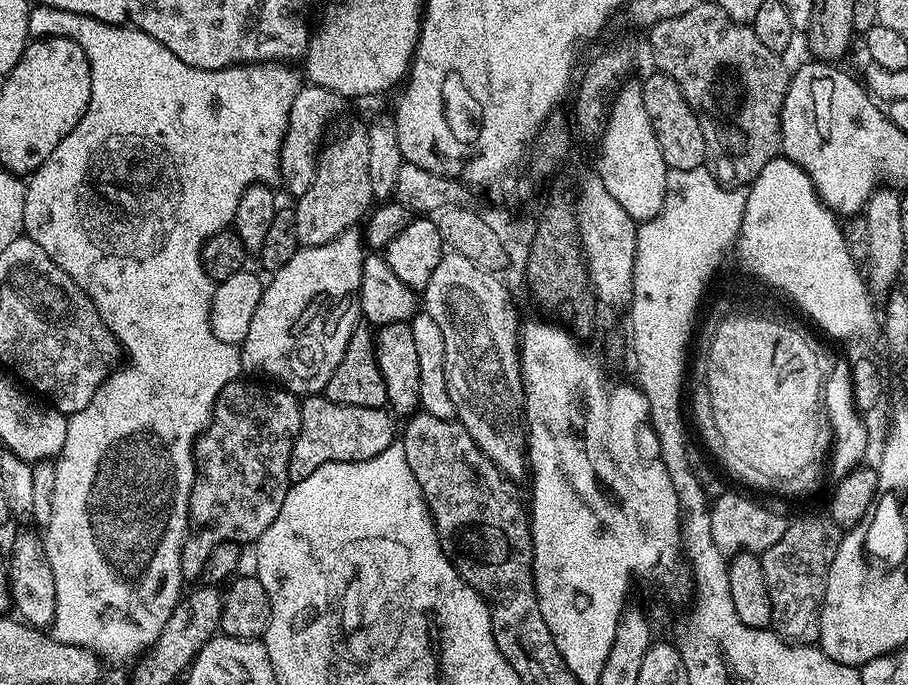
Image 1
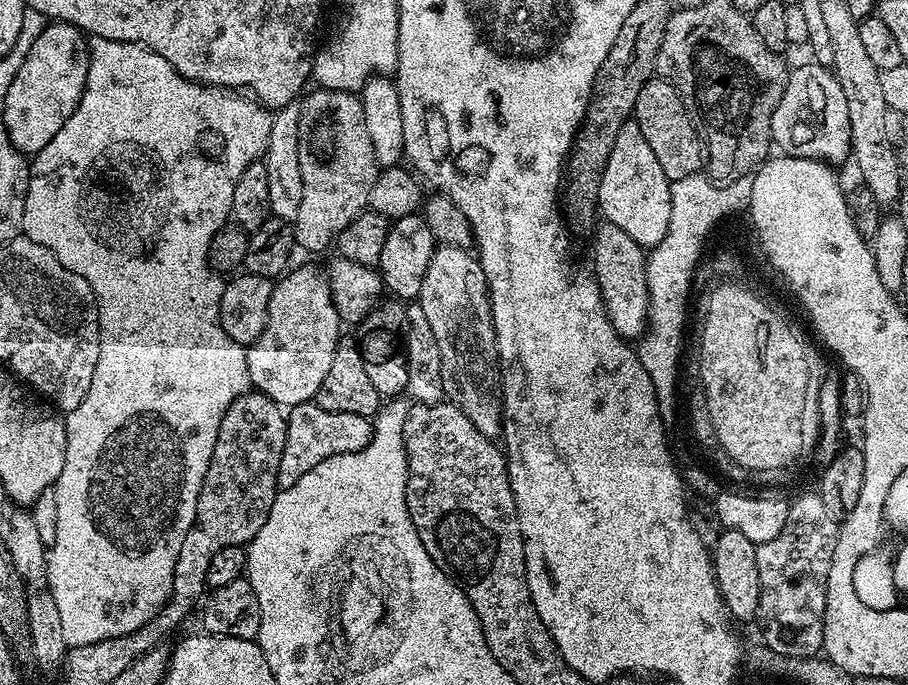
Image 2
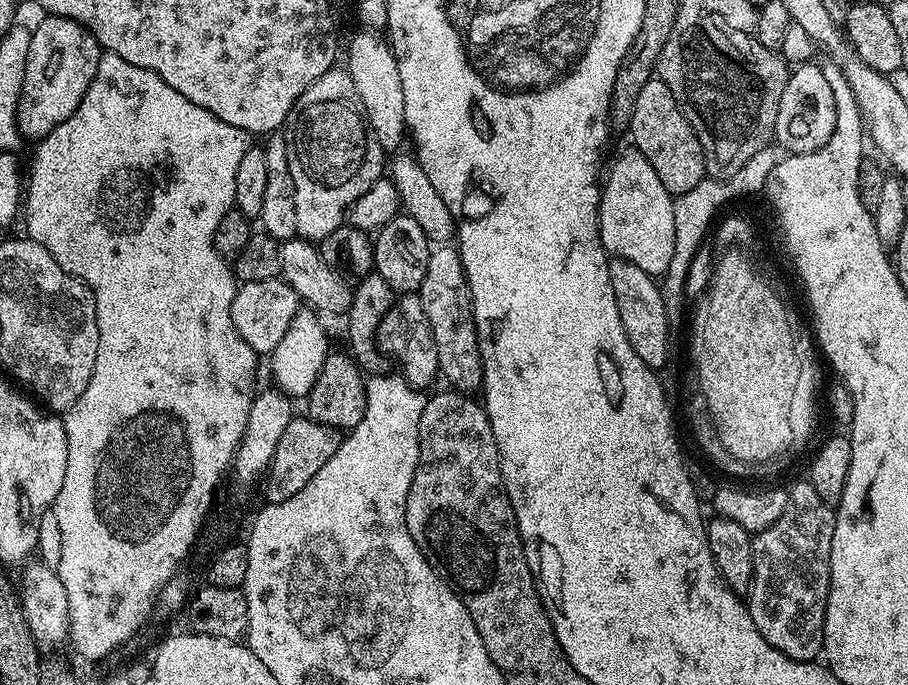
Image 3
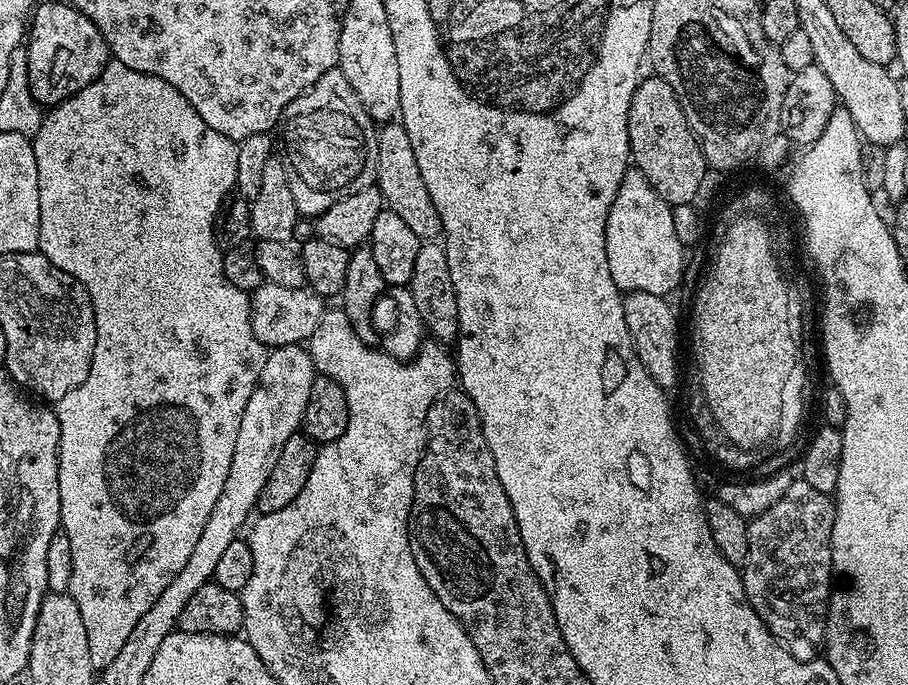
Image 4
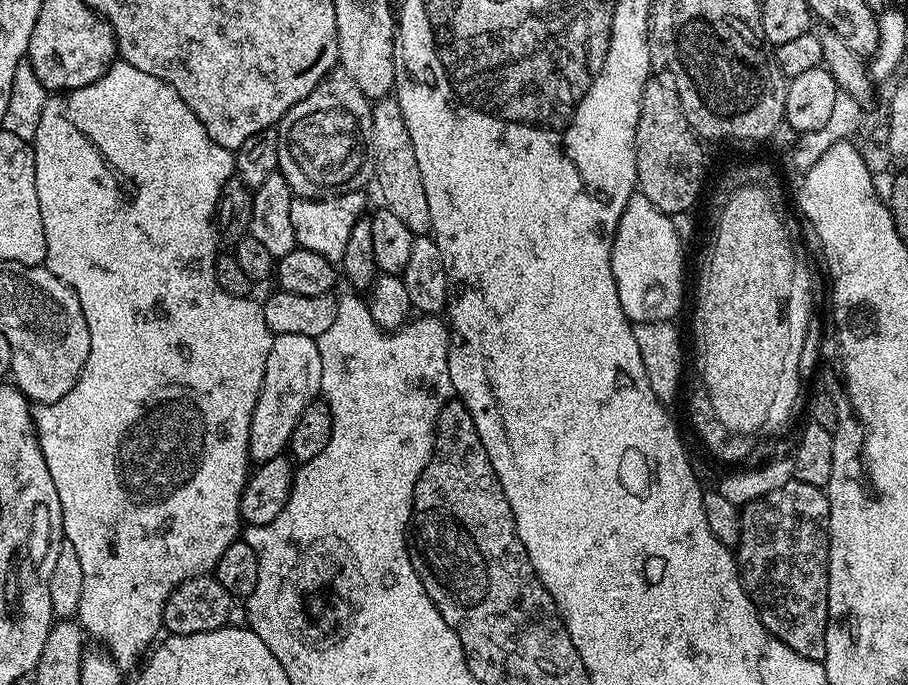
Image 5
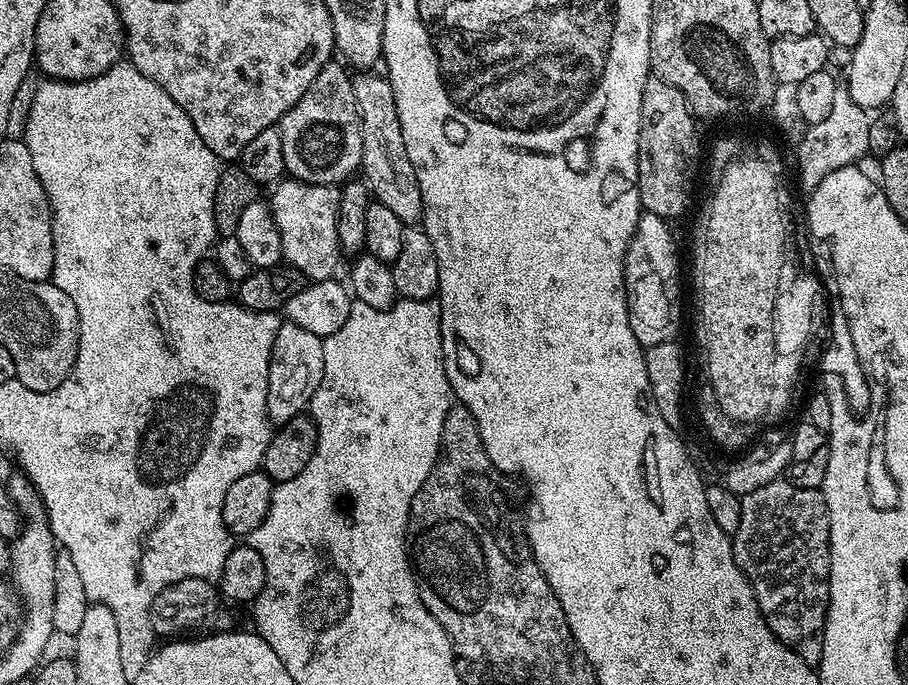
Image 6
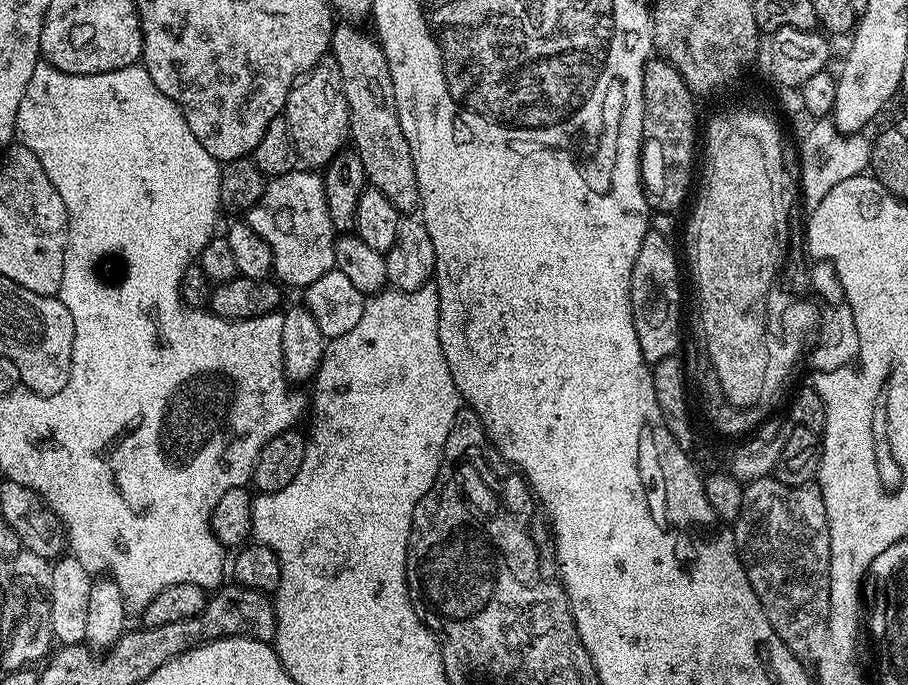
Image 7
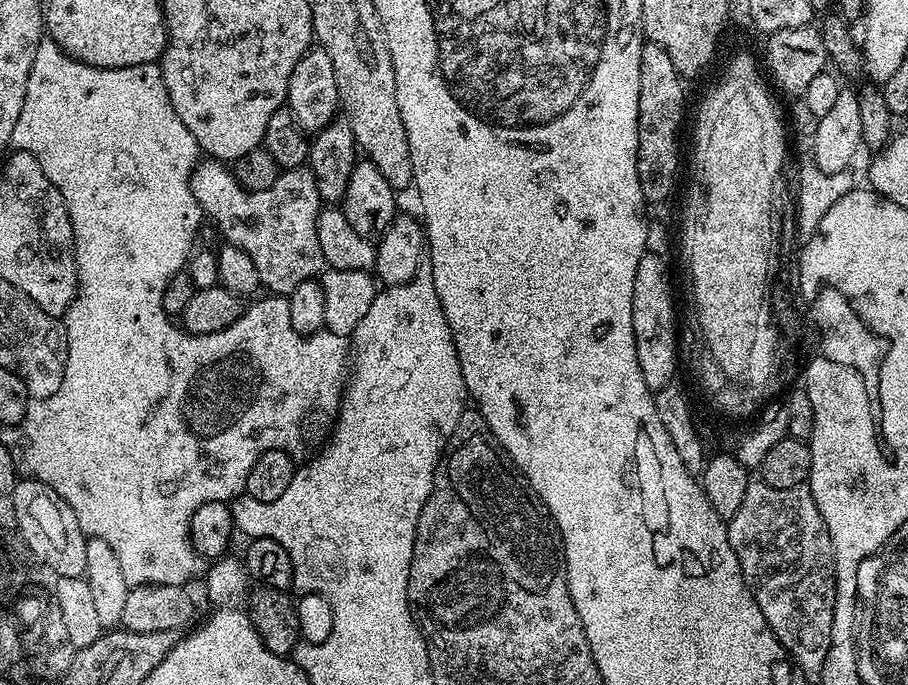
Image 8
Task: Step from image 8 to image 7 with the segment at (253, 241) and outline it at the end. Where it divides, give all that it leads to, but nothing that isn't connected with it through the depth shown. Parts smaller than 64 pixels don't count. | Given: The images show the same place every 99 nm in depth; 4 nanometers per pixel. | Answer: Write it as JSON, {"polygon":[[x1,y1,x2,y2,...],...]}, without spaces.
{"polygon":[[297,170,269,179,260,201,248,209,246,222,270,246,272,270,281,285,303,290,335,269,337,233,326,210,324,178,319,171]]}

